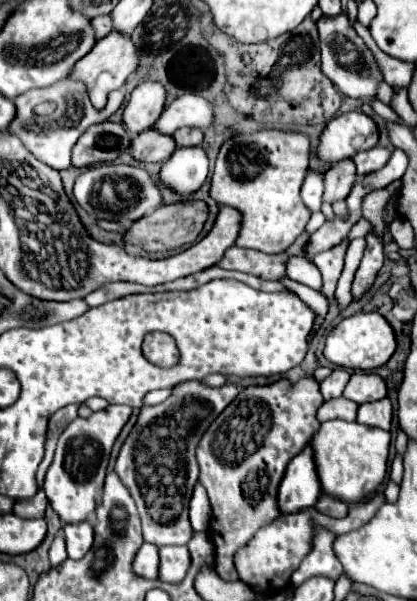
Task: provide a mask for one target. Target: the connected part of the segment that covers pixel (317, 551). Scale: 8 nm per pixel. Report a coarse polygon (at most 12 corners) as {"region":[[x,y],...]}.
{"region":[[317,527],[313,547],[293,573],[293,585],[323,575],[339,579],[343,567],[333,551],[335,533]]}

